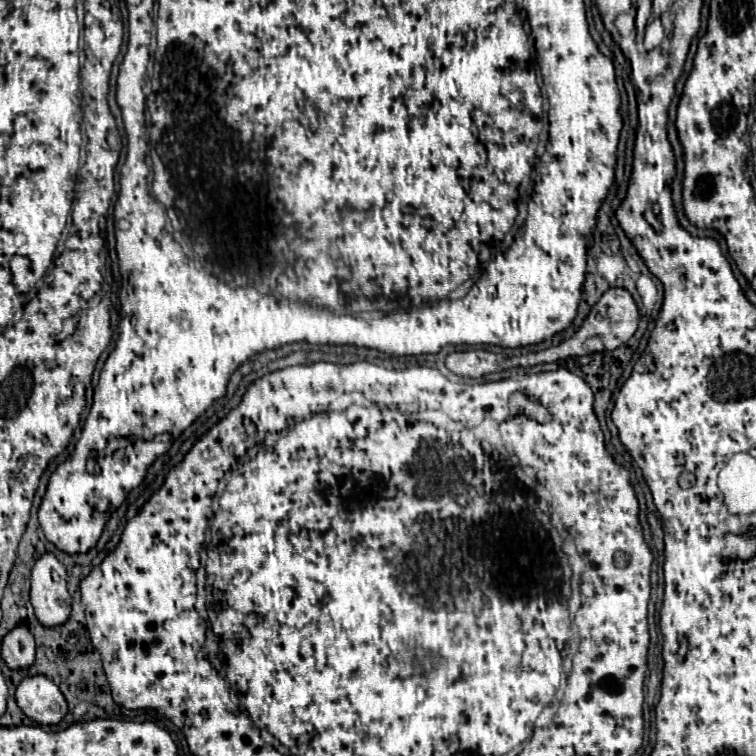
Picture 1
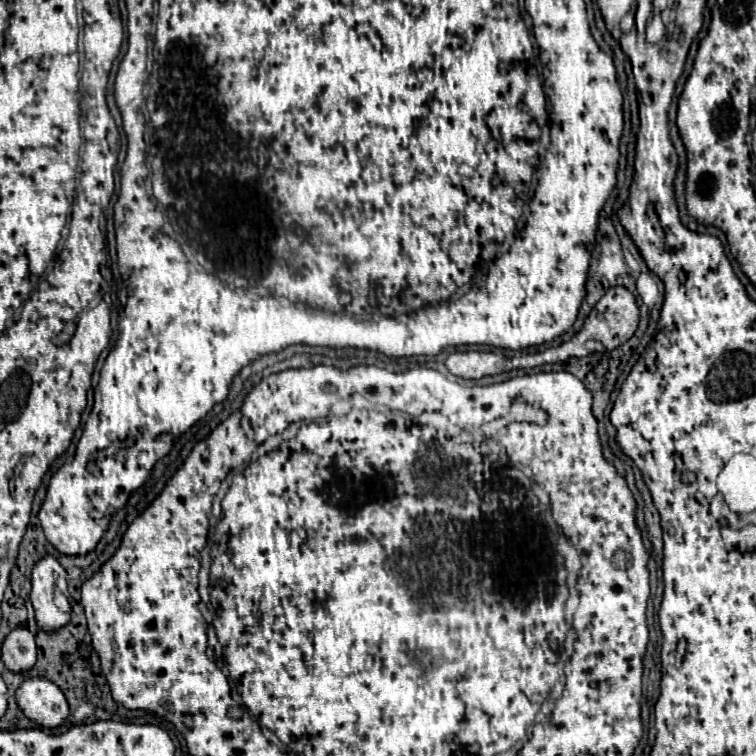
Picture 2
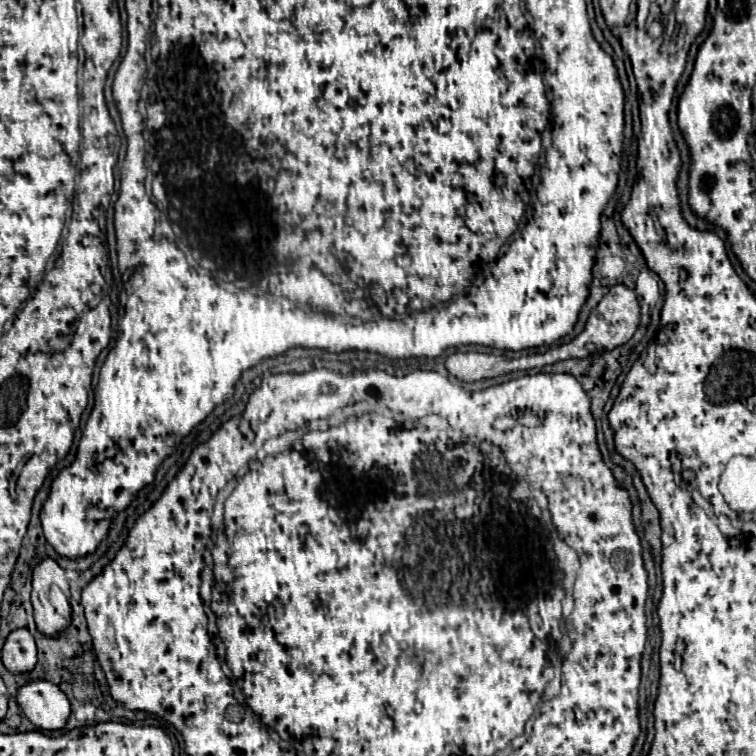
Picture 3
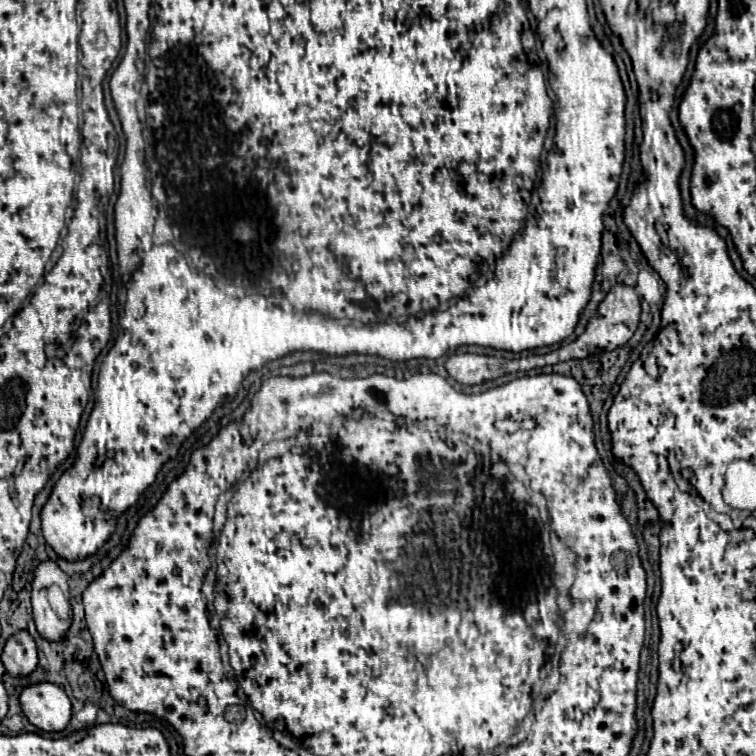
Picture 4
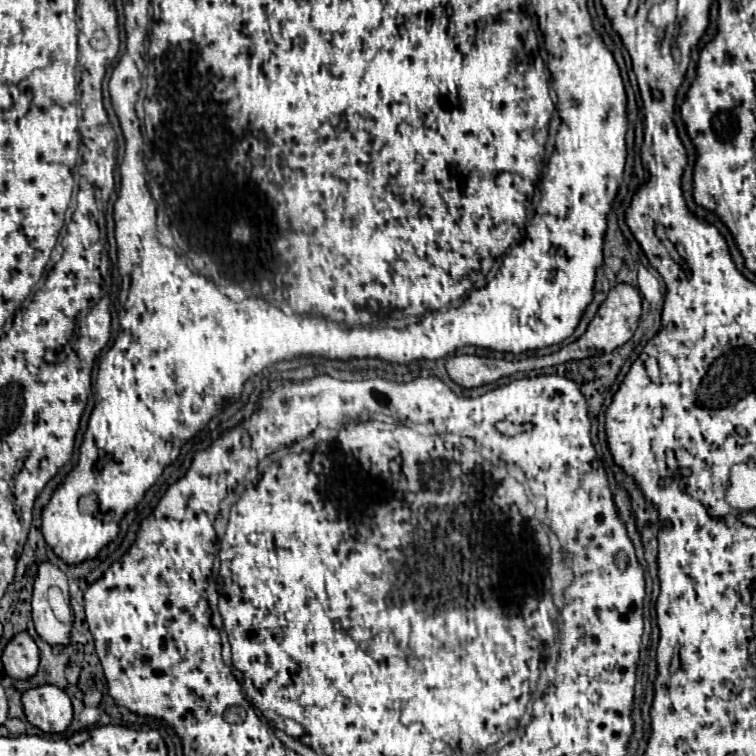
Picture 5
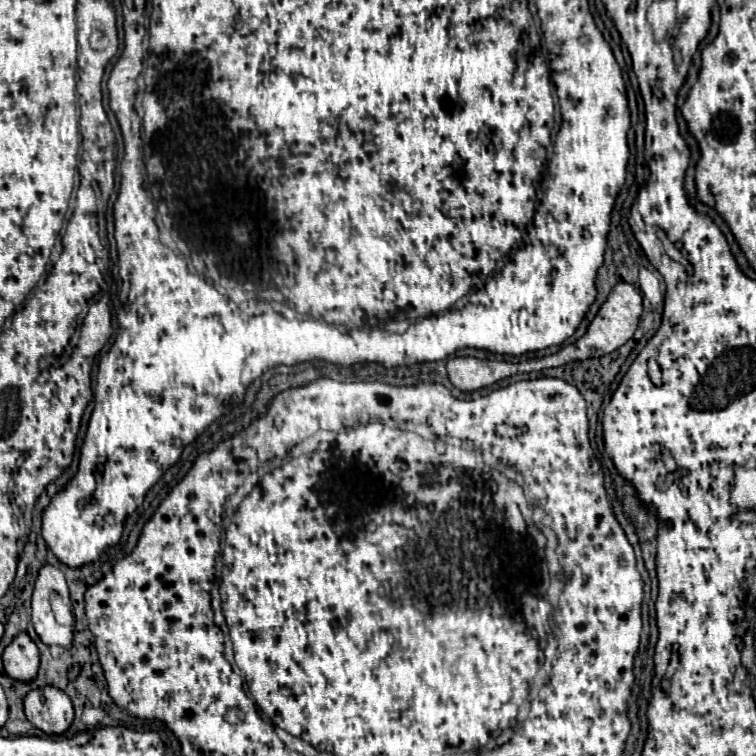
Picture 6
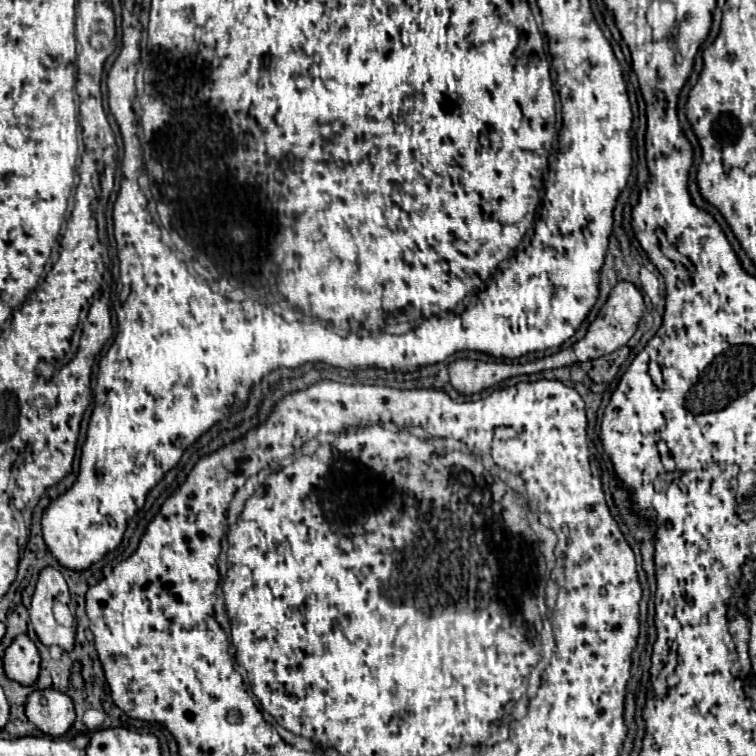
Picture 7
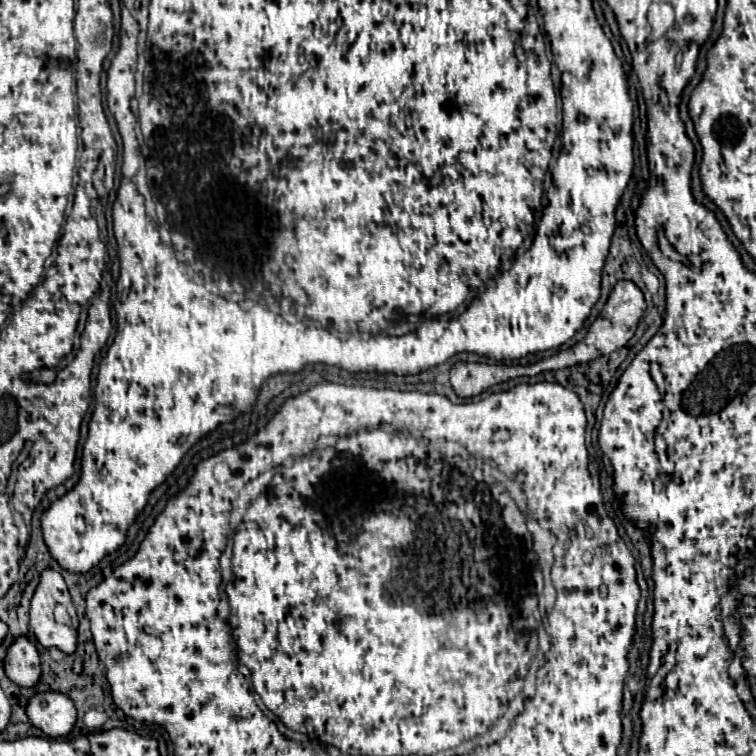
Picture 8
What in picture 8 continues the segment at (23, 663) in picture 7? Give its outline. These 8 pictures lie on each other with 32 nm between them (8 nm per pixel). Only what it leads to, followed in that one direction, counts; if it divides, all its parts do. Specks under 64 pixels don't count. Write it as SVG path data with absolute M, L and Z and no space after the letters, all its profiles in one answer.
M20 636L20 640L16 640L12 648L8 648L4 668L6 668L6 676L18 686L22 688L36 686L42 674L40 654L36 646L26 636Z

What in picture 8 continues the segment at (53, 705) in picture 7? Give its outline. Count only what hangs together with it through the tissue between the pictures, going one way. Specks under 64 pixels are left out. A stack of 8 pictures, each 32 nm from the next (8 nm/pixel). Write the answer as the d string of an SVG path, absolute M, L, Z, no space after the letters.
M40 692L28 702L28 718L46 736L66 736L76 724L76 708L66 694Z

